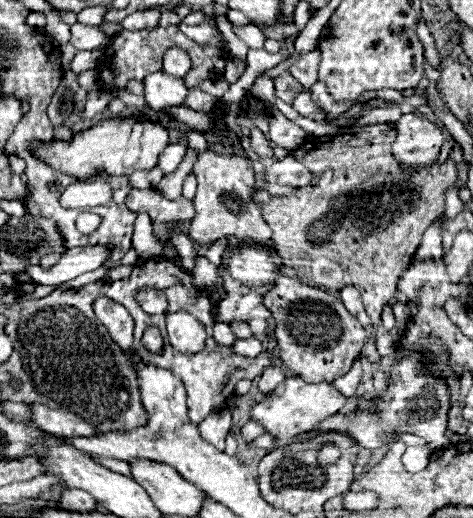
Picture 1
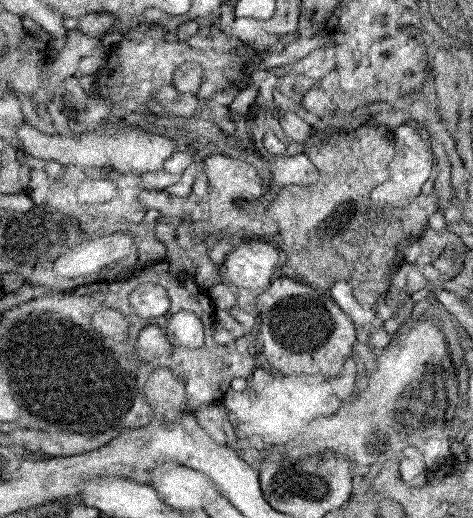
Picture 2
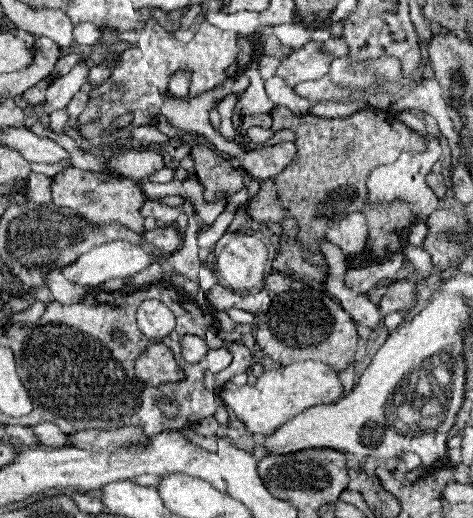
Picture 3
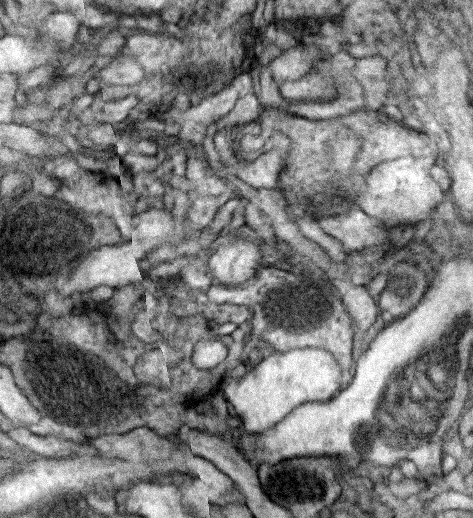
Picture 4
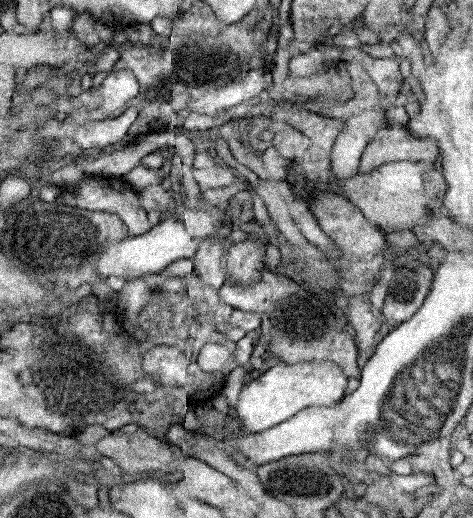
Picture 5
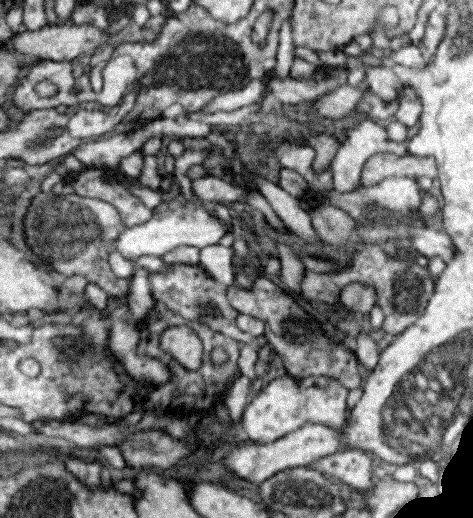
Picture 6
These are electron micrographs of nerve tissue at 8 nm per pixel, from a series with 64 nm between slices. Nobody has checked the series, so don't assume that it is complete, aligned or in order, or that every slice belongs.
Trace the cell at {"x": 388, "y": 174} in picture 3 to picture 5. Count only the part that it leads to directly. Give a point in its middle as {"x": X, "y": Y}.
{"x": 394, "y": 196}

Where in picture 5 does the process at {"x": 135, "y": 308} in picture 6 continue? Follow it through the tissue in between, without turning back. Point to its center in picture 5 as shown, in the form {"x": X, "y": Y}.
{"x": 136, "y": 293}

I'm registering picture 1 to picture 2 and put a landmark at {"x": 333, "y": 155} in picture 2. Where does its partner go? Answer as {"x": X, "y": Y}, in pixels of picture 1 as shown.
{"x": 324, "y": 152}

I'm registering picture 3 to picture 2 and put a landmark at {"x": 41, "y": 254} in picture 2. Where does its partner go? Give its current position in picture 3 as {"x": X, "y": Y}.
{"x": 45, "y": 256}

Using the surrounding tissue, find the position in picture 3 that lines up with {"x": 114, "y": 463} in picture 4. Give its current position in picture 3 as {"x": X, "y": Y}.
{"x": 100, "y": 460}

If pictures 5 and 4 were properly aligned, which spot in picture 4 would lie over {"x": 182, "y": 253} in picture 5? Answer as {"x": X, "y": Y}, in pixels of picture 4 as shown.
{"x": 168, "y": 240}

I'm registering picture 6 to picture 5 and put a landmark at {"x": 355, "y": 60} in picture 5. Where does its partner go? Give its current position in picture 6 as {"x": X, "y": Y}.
{"x": 356, "y": 69}

